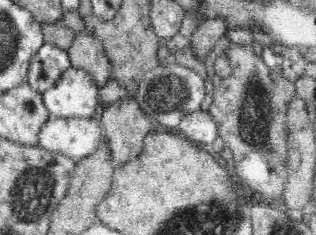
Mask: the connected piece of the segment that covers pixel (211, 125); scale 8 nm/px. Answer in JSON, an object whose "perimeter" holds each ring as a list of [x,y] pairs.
{"perimeter":[[[202,109],[183,114],[175,131],[198,145],[209,144],[209,147],[218,136],[218,128],[213,117]]]}

